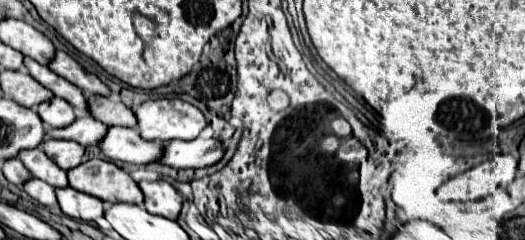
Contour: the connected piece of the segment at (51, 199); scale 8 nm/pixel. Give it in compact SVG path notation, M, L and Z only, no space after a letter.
M33 179L33 181L27 181L27 185L23 187L35 201L39 201L41 205L45 207L57 207L57 195L55 195L55 187L41 181L41 179Z

